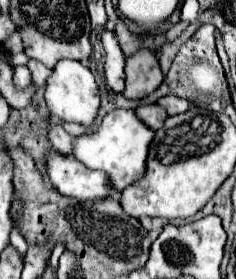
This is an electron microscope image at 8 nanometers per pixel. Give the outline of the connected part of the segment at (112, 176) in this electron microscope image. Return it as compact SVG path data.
M112 110L104 116L96 132L80 134L74 140L72 156L92 170L102 170L108 176L110 186L122 192L128 184L144 176L148 146L152 138L154 138L154 132L150 132L150 128L144 128L144 124L136 118L134 110Z

